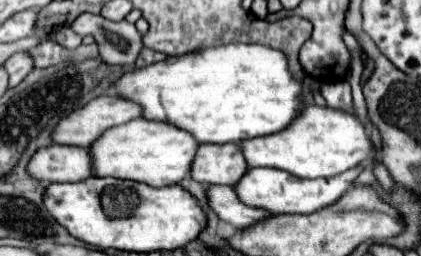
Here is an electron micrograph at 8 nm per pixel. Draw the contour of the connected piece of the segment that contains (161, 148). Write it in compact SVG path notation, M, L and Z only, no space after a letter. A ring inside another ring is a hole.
M132 119L130 123L104 131L104 135L100 135L100 139L96 139L96 143L88 147L88 151L92 151L90 159L94 177L120 177L152 187L164 187L188 177L188 167L192 163L196 147L198 143L196 139L192 139L192 135L178 131L170 123Z

